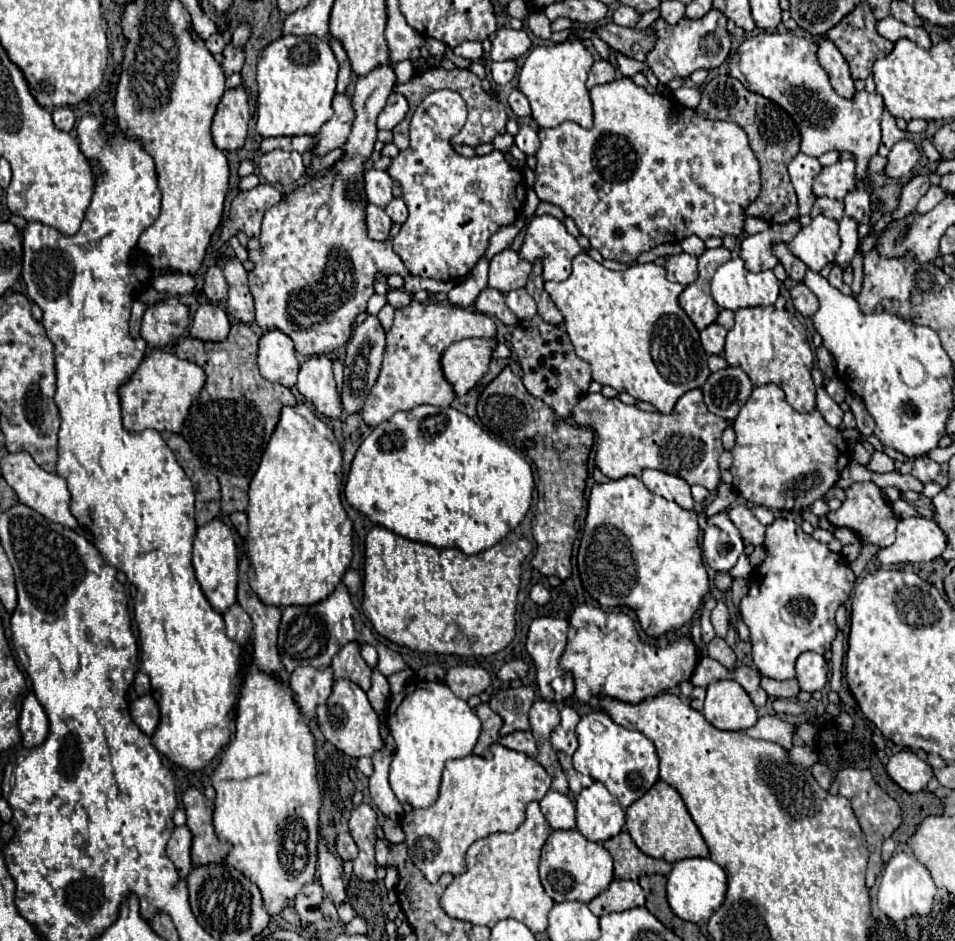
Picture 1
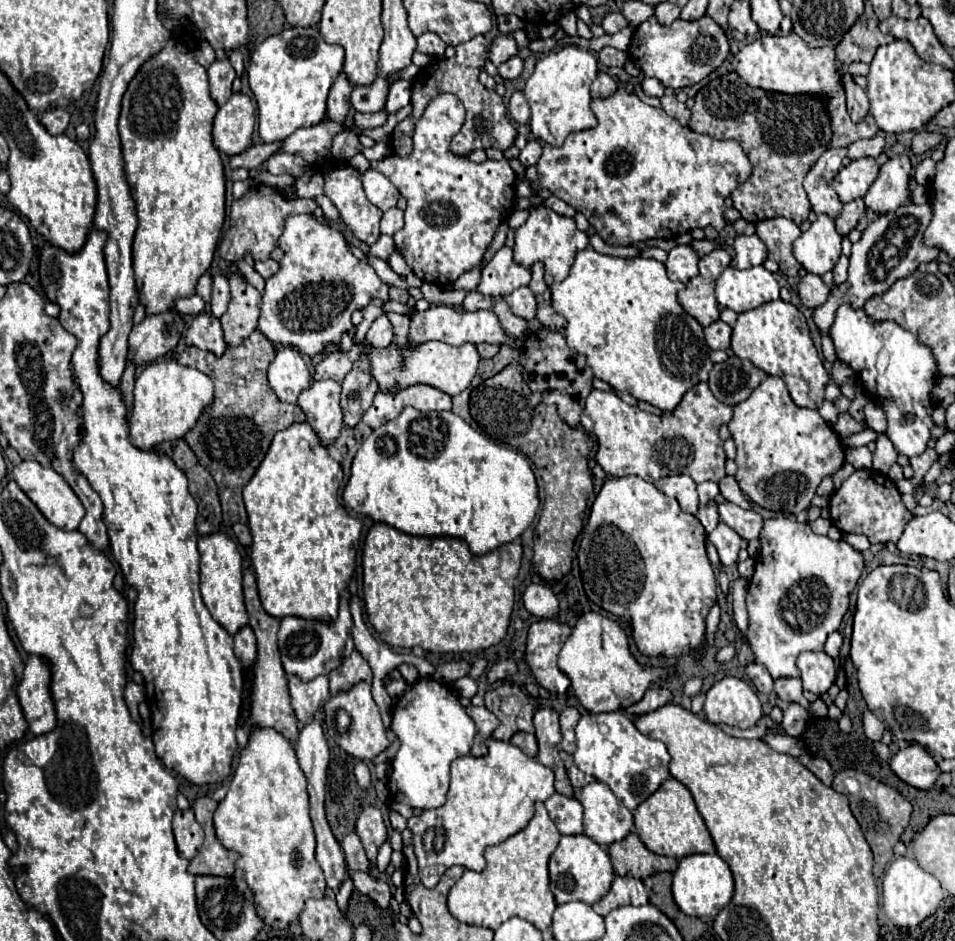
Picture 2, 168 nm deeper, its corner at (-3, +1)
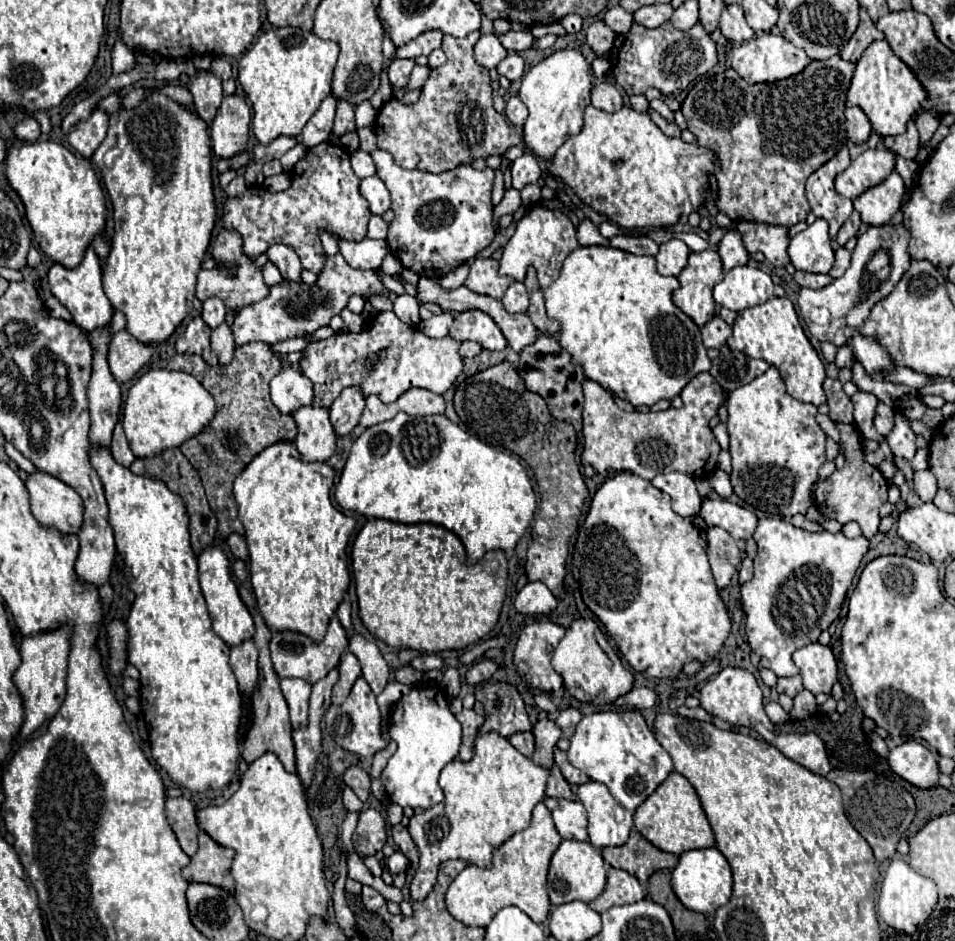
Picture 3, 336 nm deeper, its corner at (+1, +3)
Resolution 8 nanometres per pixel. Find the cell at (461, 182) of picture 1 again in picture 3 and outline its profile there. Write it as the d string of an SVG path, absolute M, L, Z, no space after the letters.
M383 149L373 151L371 157L377 167L377 177L383 179L391 191L391 209L395 217L389 223L387 245L391 255L395 255L403 267L419 277L439 279L491 245L495 237L491 225L491 189L495 171L491 167L477 171L471 165L459 165L451 171L429 173L399 167Z

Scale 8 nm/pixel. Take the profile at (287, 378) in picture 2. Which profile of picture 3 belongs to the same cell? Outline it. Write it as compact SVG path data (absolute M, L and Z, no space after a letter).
M285 365L271 379L271 401L279 411L293 413L299 407L313 403L313 383L301 371Z

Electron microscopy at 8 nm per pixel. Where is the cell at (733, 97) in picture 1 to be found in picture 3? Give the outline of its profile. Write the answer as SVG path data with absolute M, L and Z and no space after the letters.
M833 55L829 59L821 59L821 61L815 61L811 63L805 71L801 71L799 75L795 77L789 77L789 79L783 79L783 81L775 81L775 83L747 83L743 81L735 69L725 69L723 73L715 73L715 75L709 75L701 81L697 81L693 85L693 89L689 91L689 95L685 97L683 105L681 105L681 111L683 111L683 117L687 121L687 127L689 131L695 133L697 137L697 143L701 147L711 147L715 151L715 155L719 155L719 163L721 163L721 171L717 175L717 187L719 187L719 211L725 213L729 219L733 221L761 221L761 223L775 223L775 225L783 225L783 227L791 227L799 221L805 221L807 213L809 213L809 203L805 199L805 179L817 171L823 163L827 163L835 151L839 151L839 147L845 143L845 97L847 97L847 91L849 91L849 83L851 83L851 77L853 77L853 71L855 71L855 63L843 61L839 55Z

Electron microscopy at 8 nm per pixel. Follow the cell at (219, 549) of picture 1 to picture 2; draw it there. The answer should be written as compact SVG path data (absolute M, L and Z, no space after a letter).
M213 533L199 537L198 551L201 553L201 595L203 603L211 611L213 619L229 633L235 635L243 625L247 625L247 611L243 605L243 573L241 573L241 555L237 545L223 533Z

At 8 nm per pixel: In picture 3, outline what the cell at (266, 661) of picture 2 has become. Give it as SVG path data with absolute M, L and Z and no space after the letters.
M239 587L239 593L241 593L241 599L243 603L249 607L251 615L253 615L253 621L255 621L255 635L253 635L253 641L259 649L259 679L257 679L257 687L253 691L253 725L243 741L243 759L247 763L251 763L251 759L257 759L259 755L267 753L267 751L273 751L281 763L285 765L287 771L295 771L295 751L293 751L293 741L291 741L291 723L289 723L289 709L287 709L287 701L279 689L279 677L273 669L273 663L271 663L271 653L269 653L269 641L271 641L271 629L265 625L263 617L259 615L257 611L257 605L255 605L255 597L251 593L251 589L247 587Z

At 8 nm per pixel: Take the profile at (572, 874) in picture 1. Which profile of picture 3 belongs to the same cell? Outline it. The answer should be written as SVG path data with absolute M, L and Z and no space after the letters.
M561 841L557 847L551 865L549 865L549 899L551 905L563 905L569 901L583 901L591 903L599 897L607 883L607 869L601 857L601 851L593 847L589 841Z

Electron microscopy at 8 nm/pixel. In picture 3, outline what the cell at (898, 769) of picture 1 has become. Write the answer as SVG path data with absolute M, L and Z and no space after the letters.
M907 741L889 753L891 769L915 787L929 789L937 785L939 769L933 753L917 741Z

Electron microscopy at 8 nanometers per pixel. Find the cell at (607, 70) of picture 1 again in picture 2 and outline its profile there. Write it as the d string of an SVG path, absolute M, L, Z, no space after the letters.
M601 71L591 85L591 97L593 99L595 97L609 97L611 93L615 93L615 89L617 89L617 83L613 81L613 77L609 77L605 71Z

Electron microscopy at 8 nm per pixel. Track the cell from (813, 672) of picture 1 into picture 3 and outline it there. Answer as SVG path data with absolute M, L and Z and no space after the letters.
M811 643L793 653L793 661L801 671L803 687L813 695L831 693L837 679L837 661L829 647L821 643Z

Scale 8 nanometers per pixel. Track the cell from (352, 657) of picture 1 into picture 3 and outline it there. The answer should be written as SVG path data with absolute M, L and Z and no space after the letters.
M347 653L341 659L341 663L339 663L337 669L339 669L339 679L337 679L337 683L333 687L333 695L331 695L331 703L333 705L339 705L339 703L343 703L343 699L347 699L347 695L351 693L353 683L361 675L359 659L353 653Z

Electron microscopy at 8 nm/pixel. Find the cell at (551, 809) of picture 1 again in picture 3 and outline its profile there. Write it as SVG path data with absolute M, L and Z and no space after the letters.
M545 797L543 803L553 813L555 827L563 839L587 841L587 813L579 801Z

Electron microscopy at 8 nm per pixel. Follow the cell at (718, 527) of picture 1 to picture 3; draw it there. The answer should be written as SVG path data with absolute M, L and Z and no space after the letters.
M711 527L707 531L707 555L717 589L727 587L733 573L737 571L737 565L741 563L735 539L721 527Z

